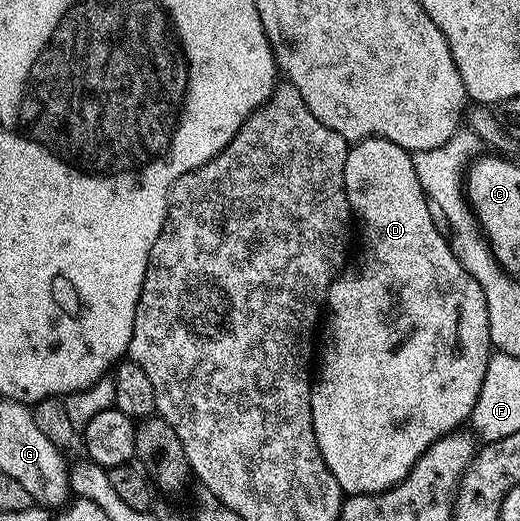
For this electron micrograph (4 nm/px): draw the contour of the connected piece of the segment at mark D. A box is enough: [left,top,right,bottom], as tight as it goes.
[310,137,492,495]

